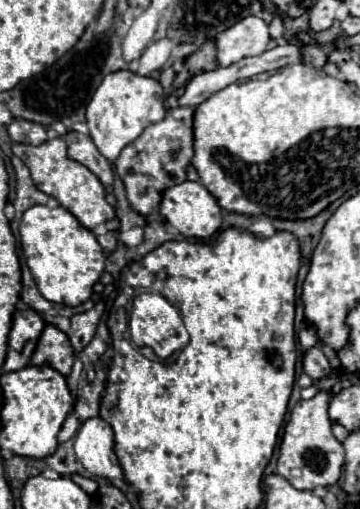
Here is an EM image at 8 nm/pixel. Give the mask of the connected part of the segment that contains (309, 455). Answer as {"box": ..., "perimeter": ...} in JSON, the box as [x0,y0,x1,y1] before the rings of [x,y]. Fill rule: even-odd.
{"box":[276,391,344,489],"perimeter":[[[320,391],[308,401],[300,401],[284,427],[278,467],[276,473],[282,475],[296,489],[314,489],[314,487],[330,487],[338,481],[344,465],[344,445],[336,441],[332,435],[332,423],[328,419],[328,401],[330,393]]]}

